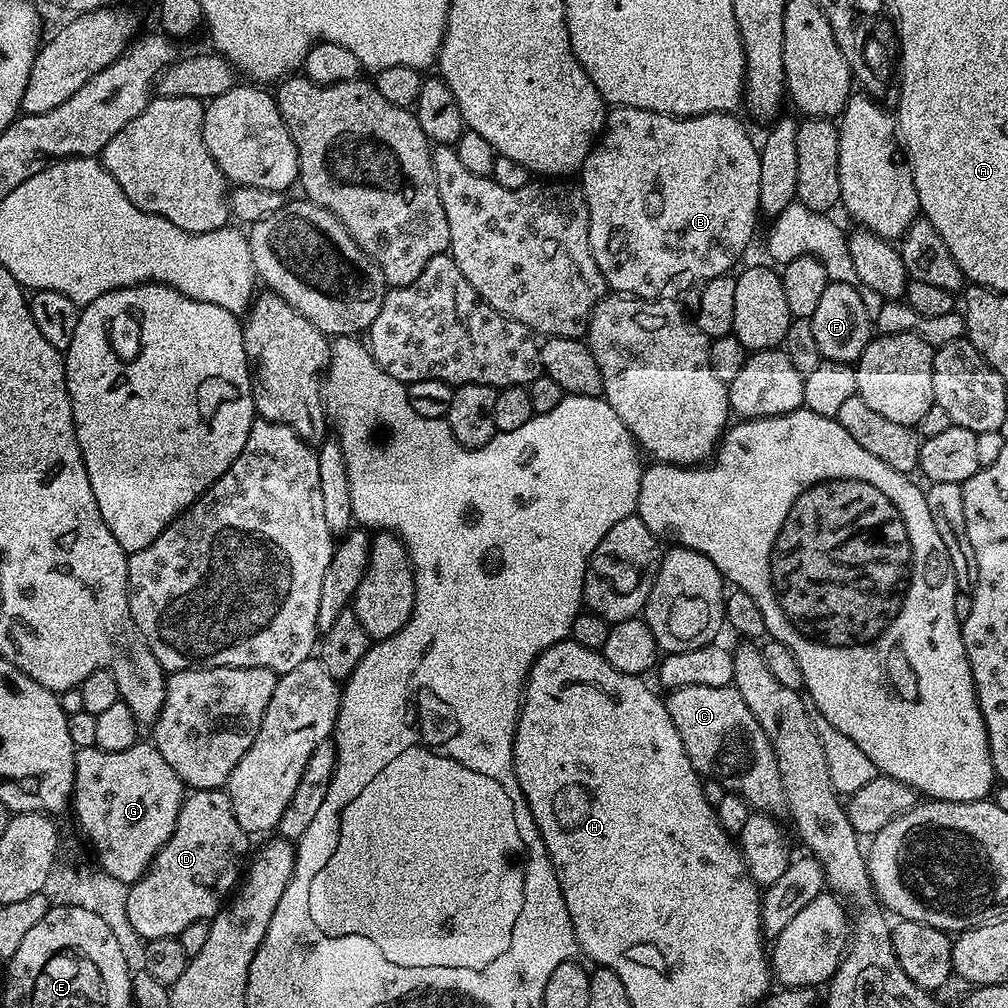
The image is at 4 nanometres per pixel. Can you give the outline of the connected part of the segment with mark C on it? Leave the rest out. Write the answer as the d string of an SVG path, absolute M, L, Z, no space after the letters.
M682 686L671 689L667 695L663 701L670 714L670 722L674 722L674 730L678 730L678 738L682 738L682 746L686 746L686 754L694 770L703 779L720 782L728 794L740 796L749 806L761 812L772 814L777 811L775 808L785 807L782 774L778 774L778 758L774 754L774 746L770 746L766 730L762 730L758 718L750 714L750 706L746 706L736 687Z

